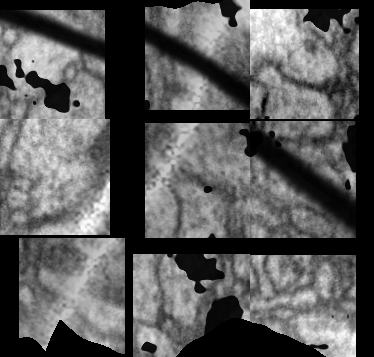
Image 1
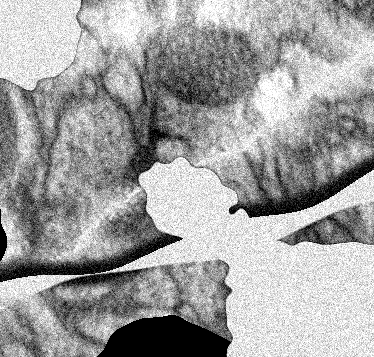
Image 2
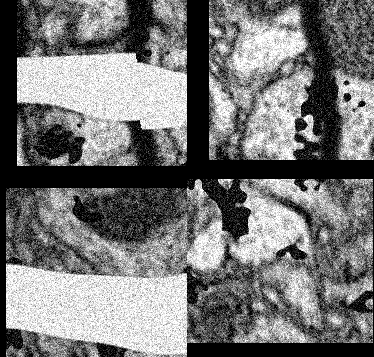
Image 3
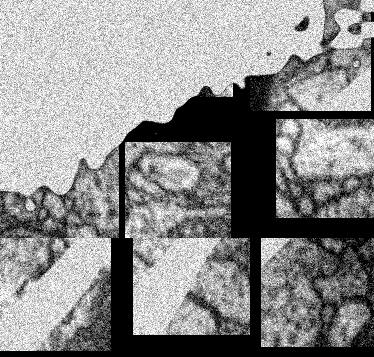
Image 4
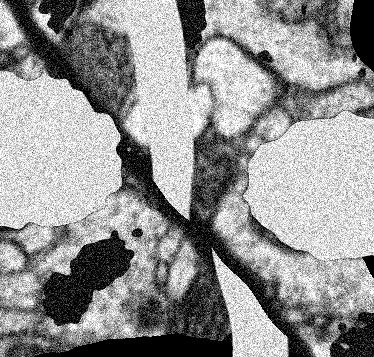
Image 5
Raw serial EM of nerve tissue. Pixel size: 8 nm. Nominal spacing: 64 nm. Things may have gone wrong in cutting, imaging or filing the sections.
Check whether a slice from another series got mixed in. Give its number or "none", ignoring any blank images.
none

